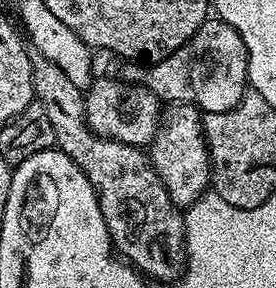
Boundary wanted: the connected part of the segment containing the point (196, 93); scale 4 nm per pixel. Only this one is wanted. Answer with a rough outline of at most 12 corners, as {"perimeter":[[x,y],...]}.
{"perimeter":[[216,17],[183,46],[115,75],[204,114],[248,88],[243,39]]}

